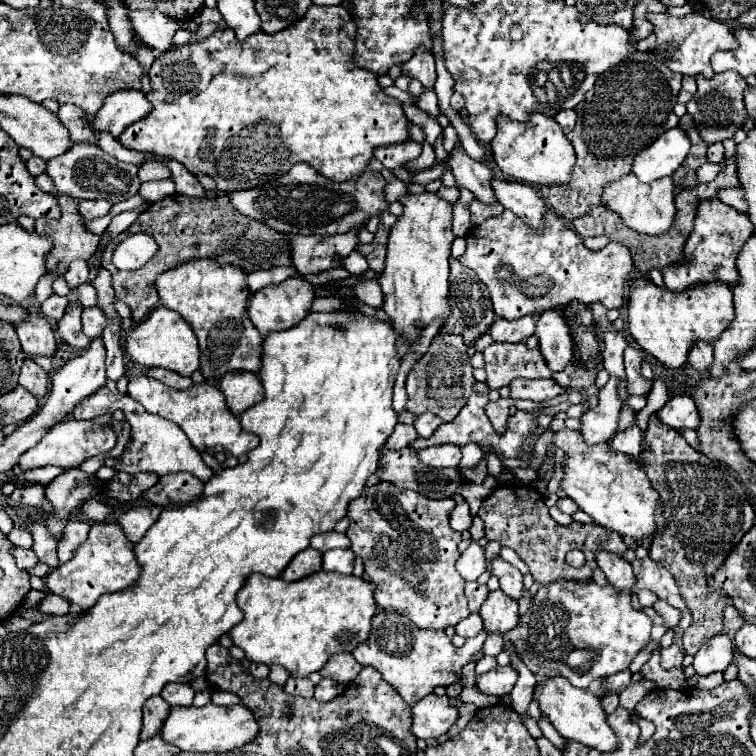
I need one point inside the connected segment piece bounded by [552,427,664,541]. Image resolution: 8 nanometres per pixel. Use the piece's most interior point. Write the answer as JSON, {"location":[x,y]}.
{"location":[609,486]}

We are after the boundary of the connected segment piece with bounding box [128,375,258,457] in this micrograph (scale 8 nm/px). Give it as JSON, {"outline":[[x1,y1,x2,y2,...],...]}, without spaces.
{"outline":[[138,375,138,377,130,379,128,395,132,399,136,399,148,413,160,415,160,417,176,423,198,451,222,447,228,453,240,457,258,445,258,437,254,433,244,431,240,427,240,419,228,409,226,401,224,401,224,393,210,383,200,383,200,385,188,387,188,389,176,391,156,379,150,379,146,375]]}

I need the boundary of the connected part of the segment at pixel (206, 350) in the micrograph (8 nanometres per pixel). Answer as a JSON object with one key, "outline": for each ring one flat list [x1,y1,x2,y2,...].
{"outline":[[192,259,186,261,184,265,178,265,170,271,164,271,156,279,156,289,160,295,160,301,180,313,184,321,188,321,198,337,200,343,200,371,204,379,218,379,228,371,260,371,260,355,262,355,262,343,264,337,260,331,252,325,248,317,248,299,250,299,250,289,246,283,246,273,240,271,238,267,232,265,216,265,216,261,210,259]]}

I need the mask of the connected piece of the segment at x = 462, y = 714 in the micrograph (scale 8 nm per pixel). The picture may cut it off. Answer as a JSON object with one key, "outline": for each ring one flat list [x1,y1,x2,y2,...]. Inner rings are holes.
{"outline":[[466,703,463,707,459,708,459,718,455,722,455,724,449,729,448,735,449,738,455,737,466,727,468,724,468,721,472,719,474,712,476,710,476,707,473,704]]}

